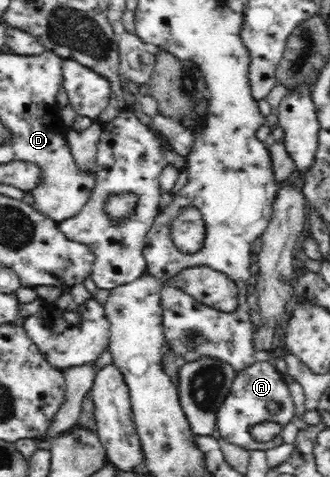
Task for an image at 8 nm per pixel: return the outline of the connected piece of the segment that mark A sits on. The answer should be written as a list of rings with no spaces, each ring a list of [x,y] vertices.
[[[262,357],[254,364],[248,365],[248,368],[239,371],[234,377],[226,398],[223,398],[216,412],[215,430],[218,430],[222,439],[236,446],[246,450],[265,451],[268,450],[268,446],[252,440],[249,435],[250,427],[265,421],[265,417],[286,424],[295,416],[294,403],[286,385],[286,377],[276,370],[272,359]]]

